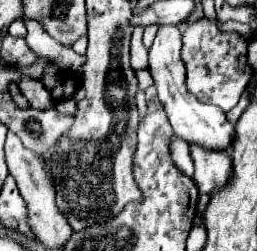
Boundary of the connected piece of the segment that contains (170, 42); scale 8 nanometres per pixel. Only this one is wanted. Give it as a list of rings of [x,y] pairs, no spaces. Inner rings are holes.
[[[160,26],[158,36],[148,52],[148,58],[150,58],[148,70],[158,88],[158,100],[168,116],[168,122],[170,122],[172,130],[178,136],[186,138],[190,144],[200,144],[202,148],[208,148],[208,150],[230,152],[232,138],[234,138],[234,126],[226,120],[226,114],[218,106],[206,106],[188,92],[186,82],[184,82],[186,68],[180,58],[180,44],[182,44],[182,34],[180,34],[178,26]]]

